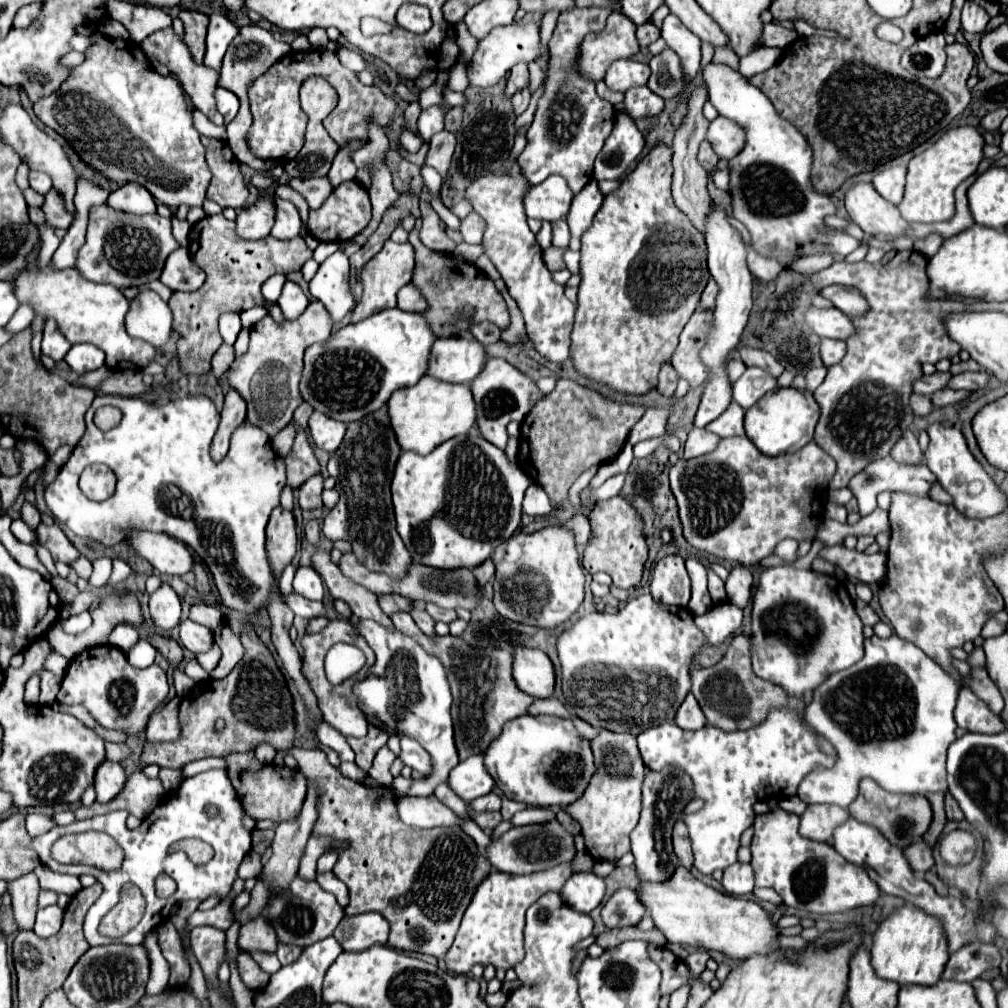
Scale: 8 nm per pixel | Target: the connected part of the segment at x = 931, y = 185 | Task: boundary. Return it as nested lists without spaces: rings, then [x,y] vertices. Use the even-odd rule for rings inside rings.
[[[958,126],[943,134],[936,144],[914,156],[908,164],[906,192],[898,210],[908,222],[942,222],[954,216],[954,190],[970,174],[978,170],[984,158],[984,136],[976,126]]]

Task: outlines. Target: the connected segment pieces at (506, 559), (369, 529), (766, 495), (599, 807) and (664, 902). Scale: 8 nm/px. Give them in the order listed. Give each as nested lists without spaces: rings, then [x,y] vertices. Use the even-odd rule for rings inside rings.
[[[552,524],[532,534],[514,534],[510,540],[500,544],[492,556],[496,566],[494,574],[494,606],[500,616],[516,620],[520,624],[532,624],[542,628],[556,628],[566,622],[584,600],[584,568],[580,566],[578,550],[574,544],[572,530],[564,524]]]
[[[386,406],[364,416],[362,420],[350,422],[340,448],[328,460],[328,472],[336,478],[340,502],[326,516],[322,526],[324,536],[332,538],[332,542],[348,540],[356,558],[366,564],[368,570],[384,572],[394,580],[404,578],[404,572],[408,572],[408,566],[412,564],[412,558],[396,532],[390,498],[390,482],[398,456],[400,446],[396,444]]]
[[[740,436],[722,438],[718,448],[708,456],[698,456],[696,460],[678,460],[670,468],[670,488],[678,500],[684,538],[692,548],[752,568],[762,558],[770,556],[774,546],[784,538],[792,538],[796,542],[814,540],[814,534],[824,518],[826,486],[834,474],[836,462],[814,442],[800,448],[800,452],[770,458],[762,454],[746,436]]]
[[[602,728],[598,736],[590,740],[590,748],[596,760],[596,776],[592,776],[588,792],[584,792],[576,804],[566,806],[566,812],[582,826],[590,856],[612,862],[612,858],[622,858],[630,850],[628,836],[640,818],[640,790],[646,768],[632,734],[616,734]]]
[[[678,866],[672,880],[666,880],[664,884],[640,884],[636,894],[650,910],[656,928],[672,944],[680,944],[684,948],[718,950],[734,960],[744,960],[754,954],[770,954],[778,948],[778,930],[770,924],[768,914],[756,902],[734,898],[706,886],[684,866]]]

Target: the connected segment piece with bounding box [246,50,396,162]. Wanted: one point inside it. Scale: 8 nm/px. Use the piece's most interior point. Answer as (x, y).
(279, 124)

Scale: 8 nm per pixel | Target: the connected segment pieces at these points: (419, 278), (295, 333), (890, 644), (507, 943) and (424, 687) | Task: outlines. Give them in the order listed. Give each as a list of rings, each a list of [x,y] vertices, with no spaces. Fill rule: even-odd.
[[[418,228],[410,230],[408,242],[412,242],[416,250],[416,268],[412,274],[412,284],[420,290],[422,298],[426,300],[426,310],[422,314],[426,316],[428,326],[438,338],[458,336],[462,330],[470,330],[472,324],[484,320],[494,322],[500,330],[508,328],[510,316],[506,302],[488,276],[474,270],[474,264],[458,260],[454,254],[426,248],[418,238]]]
[[[318,300],[310,302],[304,314],[292,322],[284,320],[284,324],[278,326],[272,316],[266,316],[250,330],[250,348],[232,364],[232,372],[228,376],[228,384],[236,388],[248,404],[246,420],[250,424],[266,430],[270,438],[274,438],[284,426],[292,422],[294,410],[302,404],[298,382],[302,374],[304,350],[314,342],[328,340],[330,332],[332,320]]]
[[[896,634],[890,636],[890,638],[878,638],[878,636],[872,636],[872,638],[866,638],[864,640],[864,658],[860,662],[856,662],[852,668],[848,670],[842,670],[842,672],[836,672],[832,676],[828,676],[828,680],[824,680],[824,684],[820,684],[820,688],[814,690],[814,698],[806,710],[806,720],[808,724],[812,724],[814,730],[818,730],[822,736],[826,736],[834,748],[838,750],[838,760],[832,768],[824,770],[812,770],[808,776],[804,776],[804,780],[800,782],[800,788],[798,788],[798,798],[806,804],[836,804],[836,806],[842,806],[842,808],[848,808],[850,802],[856,798],[856,788],[858,788],[858,782],[862,778],[872,778],[876,784],[880,784],[884,790],[888,792],[900,792],[900,794],[926,794],[926,792],[936,792],[936,790],[946,790],[948,784],[946,784],[946,752],[948,752],[948,746],[956,740],[956,722],[954,722],[954,716],[952,716],[952,710],[956,706],[956,700],[958,700],[958,692],[960,688],[966,686],[970,688],[980,700],[983,700],[994,714],[1000,714],[1002,708],[1004,708],[1004,700],[996,688],[996,684],[990,680],[986,668],[972,668],[968,676],[962,676],[960,682],[956,682],[948,672],[944,672],[944,668],[940,668],[940,664],[936,664],[930,656],[924,654],[924,650],[920,650],[916,644],[912,644],[910,640],[902,640],[898,638]]]
[[[572,862],[568,864],[558,864],[556,868],[548,868],[544,872],[534,872],[534,874],[526,874],[526,876],[514,876],[514,874],[506,874],[506,872],[498,872],[498,870],[492,870],[488,874],[488,878],[476,888],[476,894],[468,906],[468,910],[464,912],[464,918],[462,918],[462,924],[460,924],[460,930],[456,934],[456,940],[452,944],[452,948],[448,950],[448,954],[444,956],[444,962],[446,962],[446,968],[454,974],[466,974],[470,972],[470,968],[474,964],[482,964],[482,966],[488,966],[492,964],[494,968],[504,968],[504,970],[510,970],[514,968],[522,958],[524,958],[524,914],[526,910],[530,908],[530,904],[534,904],[542,894],[554,890],[554,892],[560,892],[560,888],[564,886],[564,882],[574,874],[574,868],[572,868]]]
[[[360,620],[358,632],[366,638],[376,654],[376,664],[370,668],[370,676],[354,686],[360,710],[364,714],[376,716],[386,728],[406,732],[418,740],[432,758],[432,776],[446,782],[450,770],[460,760],[450,713],[452,694],[444,666],[436,656],[428,654],[420,644],[398,630],[386,630],[372,620]]]

